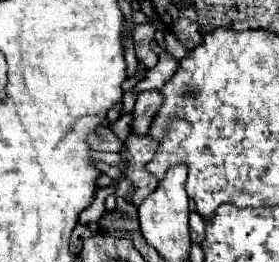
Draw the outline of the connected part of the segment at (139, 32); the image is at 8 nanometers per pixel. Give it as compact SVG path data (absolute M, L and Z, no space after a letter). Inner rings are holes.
M150 19L147 24L136 25L133 30L135 42L135 55L139 63L143 63L147 69L153 69L159 61L159 57L150 48L150 42L154 39L156 31L161 30L162 26L157 19Z

